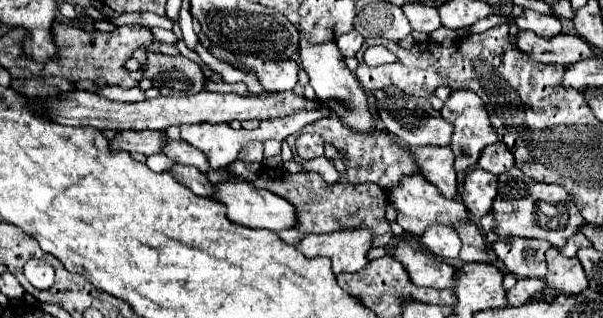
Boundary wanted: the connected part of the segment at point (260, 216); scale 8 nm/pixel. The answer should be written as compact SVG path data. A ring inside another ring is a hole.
M218 182L214 184L210 198L226 206L226 218L230 222L246 226L246 228L264 228L264 230L280 232L296 224L296 210L292 208L292 204L288 204L288 200L268 190L257 189L248 182Z

